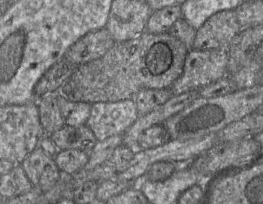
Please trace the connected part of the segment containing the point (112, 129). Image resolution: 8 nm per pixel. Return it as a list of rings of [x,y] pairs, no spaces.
[[[133,99],[118,102],[97,102],[91,104],[86,126],[98,141],[114,135],[122,135],[139,117]]]

